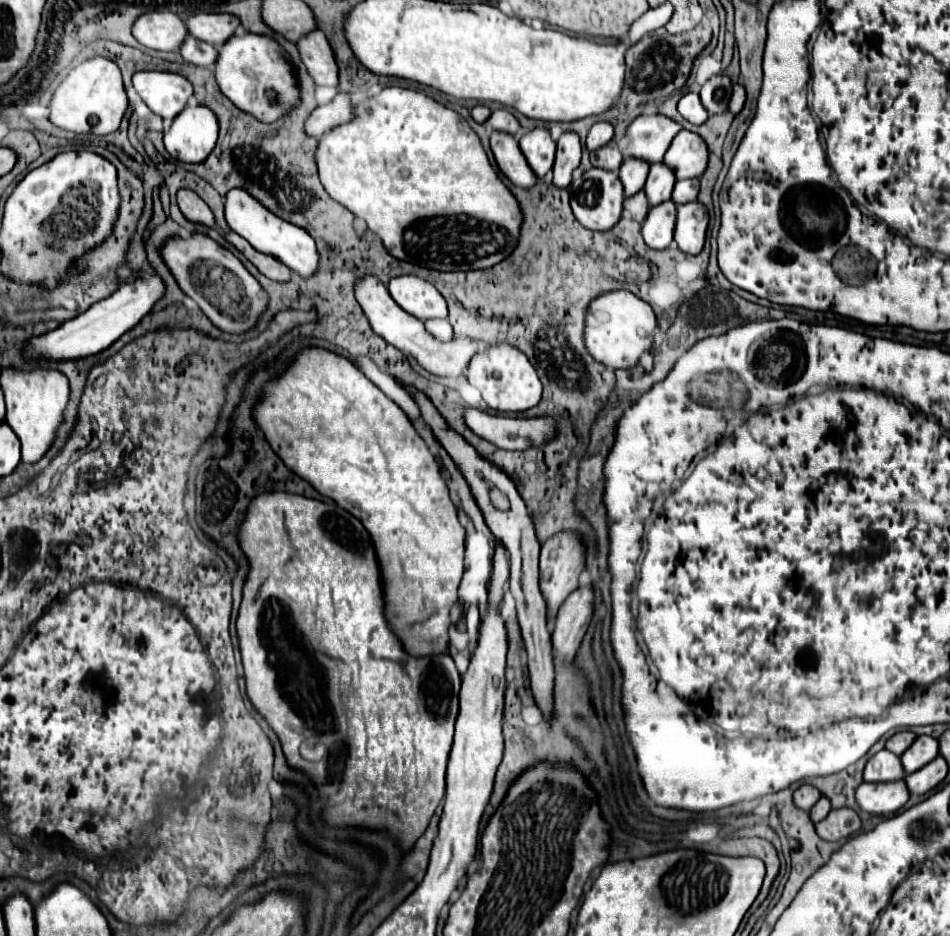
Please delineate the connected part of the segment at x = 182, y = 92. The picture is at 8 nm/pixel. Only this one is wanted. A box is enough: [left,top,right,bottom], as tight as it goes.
[133,72,193,120]

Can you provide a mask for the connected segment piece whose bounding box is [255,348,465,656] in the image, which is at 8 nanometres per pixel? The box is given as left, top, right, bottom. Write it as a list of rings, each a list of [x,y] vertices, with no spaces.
[[[309,348],[303,350],[295,362],[291,364],[291,368],[279,376],[275,382],[267,384],[265,388],[265,396],[263,402],[255,408],[255,420],[259,424],[259,428],[263,430],[265,438],[269,440],[269,444],[273,446],[273,450],[283,458],[283,462],[295,472],[299,474],[303,480],[307,480],[319,494],[333,498],[341,508],[345,508],[347,512],[351,512],[355,518],[361,520],[361,524],[367,528],[367,532],[371,534],[371,540],[375,544],[377,556],[379,556],[379,566],[383,576],[383,586],[385,586],[385,616],[389,620],[389,626],[393,626],[393,632],[397,632],[397,636],[401,638],[405,650],[413,656],[423,656],[423,654],[439,654],[439,652],[447,652],[447,644],[449,644],[449,636],[447,636],[447,628],[451,624],[449,618],[449,610],[453,606],[453,602],[457,600],[457,588],[461,582],[461,574],[463,574],[463,538],[465,538],[465,530],[457,520],[457,512],[455,506],[449,498],[447,486],[437,470],[435,458],[429,452],[429,448],[425,446],[425,442],[421,440],[421,436],[417,434],[417,430],[413,428],[411,420],[407,418],[407,414],[391,400],[387,398],[351,360],[347,360],[345,356],[333,354],[329,350],[319,350],[319,348]]]

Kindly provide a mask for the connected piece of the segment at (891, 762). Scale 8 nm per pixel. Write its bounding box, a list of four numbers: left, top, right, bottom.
[863,750,903,782]

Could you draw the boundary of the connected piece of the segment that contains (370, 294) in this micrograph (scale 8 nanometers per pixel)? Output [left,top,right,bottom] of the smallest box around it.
[355,276,477,376]

